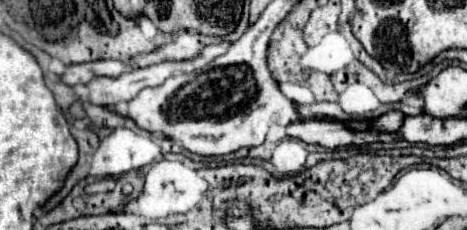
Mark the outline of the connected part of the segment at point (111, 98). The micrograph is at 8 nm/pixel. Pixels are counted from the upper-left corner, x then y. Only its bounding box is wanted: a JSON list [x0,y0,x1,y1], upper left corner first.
[86,42,230,108]

